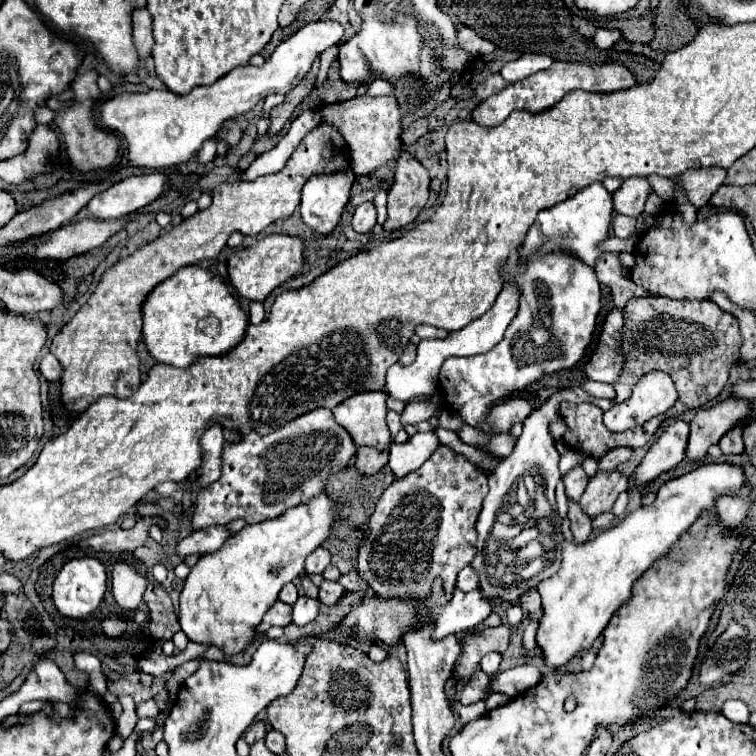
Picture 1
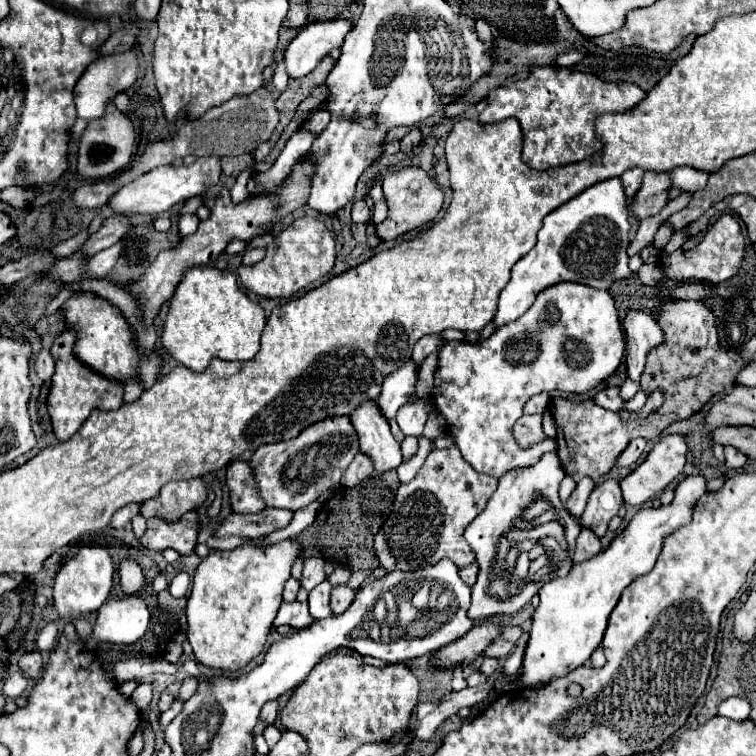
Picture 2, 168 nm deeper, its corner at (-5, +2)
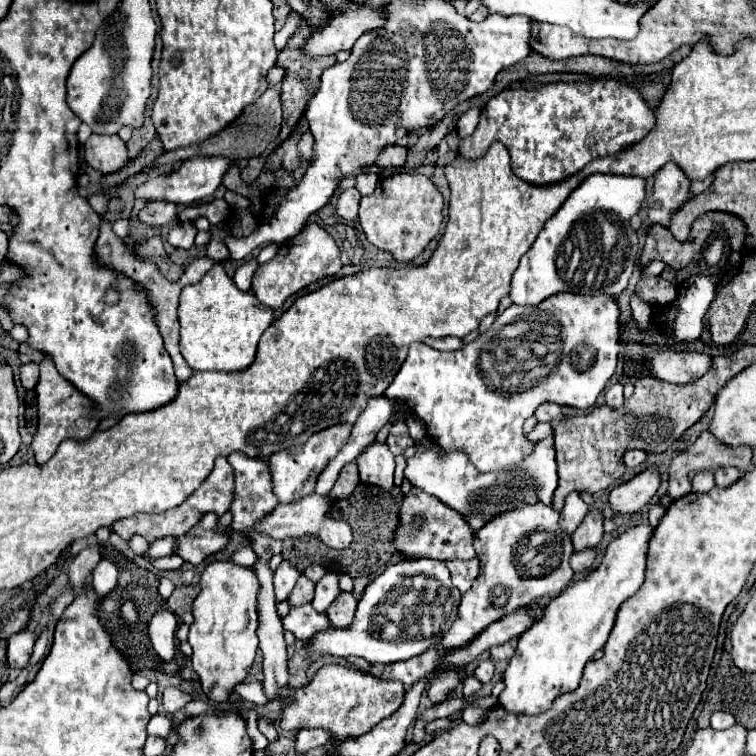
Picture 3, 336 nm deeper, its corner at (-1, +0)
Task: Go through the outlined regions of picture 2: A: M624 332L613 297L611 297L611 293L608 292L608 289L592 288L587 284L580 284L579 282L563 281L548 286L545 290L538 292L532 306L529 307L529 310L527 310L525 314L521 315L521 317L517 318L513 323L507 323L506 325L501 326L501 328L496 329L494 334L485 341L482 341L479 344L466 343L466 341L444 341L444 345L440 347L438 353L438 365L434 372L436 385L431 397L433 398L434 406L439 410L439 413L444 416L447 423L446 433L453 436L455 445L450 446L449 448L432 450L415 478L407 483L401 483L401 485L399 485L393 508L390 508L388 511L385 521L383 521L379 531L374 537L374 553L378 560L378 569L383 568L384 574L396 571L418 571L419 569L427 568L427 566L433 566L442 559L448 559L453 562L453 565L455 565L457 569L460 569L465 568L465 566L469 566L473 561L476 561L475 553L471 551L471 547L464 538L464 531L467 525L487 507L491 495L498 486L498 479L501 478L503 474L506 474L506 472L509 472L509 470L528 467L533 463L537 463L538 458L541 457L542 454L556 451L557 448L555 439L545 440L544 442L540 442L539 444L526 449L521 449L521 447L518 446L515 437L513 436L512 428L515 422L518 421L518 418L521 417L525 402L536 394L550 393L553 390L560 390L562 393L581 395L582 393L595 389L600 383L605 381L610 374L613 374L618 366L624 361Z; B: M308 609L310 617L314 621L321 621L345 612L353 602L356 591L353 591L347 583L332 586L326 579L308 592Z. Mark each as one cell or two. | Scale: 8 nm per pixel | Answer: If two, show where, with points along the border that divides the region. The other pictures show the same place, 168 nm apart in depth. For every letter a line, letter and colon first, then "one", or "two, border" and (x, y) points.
A: two, border (456, 445), (462, 457), (477, 471), (481, 474), (488, 474), (498, 478)
B: two, border (332, 586), (329, 592), (329, 606), (333, 613)

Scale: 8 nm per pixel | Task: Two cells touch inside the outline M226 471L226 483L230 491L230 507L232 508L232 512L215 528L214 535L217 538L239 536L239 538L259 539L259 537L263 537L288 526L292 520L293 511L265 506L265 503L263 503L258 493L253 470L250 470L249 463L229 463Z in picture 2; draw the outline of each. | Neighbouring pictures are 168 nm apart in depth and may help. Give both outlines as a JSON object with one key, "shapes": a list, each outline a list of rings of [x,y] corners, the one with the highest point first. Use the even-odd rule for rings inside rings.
{"shapes":[[[[234,462],[227,465],[226,483],[230,491],[230,507],[236,514],[250,514],[265,509],[253,470],[247,462]]],[[[271,507],[246,515],[231,512],[217,525],[214,535],[217,538],[239,536],[239,538],[259,539],[288,526],[293,514],[293,511]]]]}

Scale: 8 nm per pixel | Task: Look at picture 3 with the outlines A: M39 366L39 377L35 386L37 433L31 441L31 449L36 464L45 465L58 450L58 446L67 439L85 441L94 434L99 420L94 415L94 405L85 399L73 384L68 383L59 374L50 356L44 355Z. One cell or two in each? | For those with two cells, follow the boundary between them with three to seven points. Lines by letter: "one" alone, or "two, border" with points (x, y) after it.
A: one

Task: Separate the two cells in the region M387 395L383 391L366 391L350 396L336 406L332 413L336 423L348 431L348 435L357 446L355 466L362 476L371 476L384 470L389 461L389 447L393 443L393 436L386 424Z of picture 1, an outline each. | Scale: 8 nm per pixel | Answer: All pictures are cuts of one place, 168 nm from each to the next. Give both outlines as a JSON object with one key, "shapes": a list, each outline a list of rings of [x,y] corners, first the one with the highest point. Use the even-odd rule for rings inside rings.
{"shapes":[[[[383,391],[360,392],[341,402],[332,413],[357,447],[388,450],[393,436],[386,426],[387,399]]],[[[369,446],[357,447],[355,466],[362,476],[371,476],[384,470],[389,461],[389,451],[380,451]]]]}

